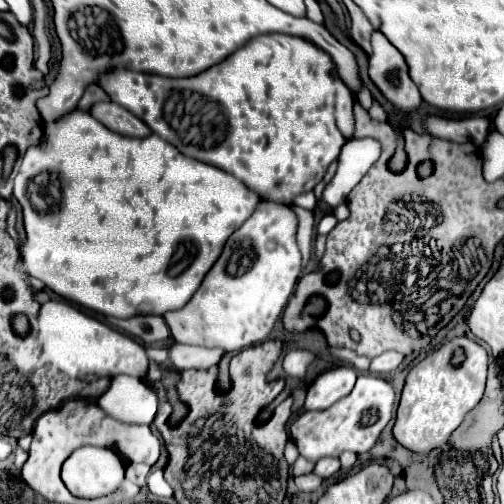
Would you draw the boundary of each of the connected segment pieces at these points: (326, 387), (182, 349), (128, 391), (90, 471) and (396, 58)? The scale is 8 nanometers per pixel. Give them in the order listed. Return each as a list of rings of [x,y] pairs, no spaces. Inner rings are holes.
[[[337,366],[319,374],[307,388],[305,410],[325,410],[337,400],[347,396],[357,380],[357,370],[353,366]]]
[[[173,344],[171,346],[171,362],[177,370],[187,368],[211,368],[221,362],[225,350],[221,348],[203,348],[203,346],[185,346],[185,344]]]
[[[115,376],[97,404],[127,424],[151,424],[157,412],[157,394],[151,384],[133,376]]]
[[[81,446],[65,460],[61,478],[73,496],[99,498],[119,488],[125,478],[125,466],[111,450]]]
[[[373,32],[373,54],[369,56],[369,78],[395,110],[413,112],[419,108],[419,90],[407,74],[403,54],[381,32]]]

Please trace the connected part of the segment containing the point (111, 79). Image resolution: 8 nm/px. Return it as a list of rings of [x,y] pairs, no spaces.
[[[271,32],[255,36],[221,64],[191,78],[165,78],[127,68],[113,68],[101,74],[97,84],[113,102],[141,118],[181,154],[233,174],[247,188],[253,188],[261,200],[291,206],[295,196],[313,190],[323,180],[329,164],[337,160],[347,142],[335,126],[333,66],[333,58],[313,42],[299,36]]]

